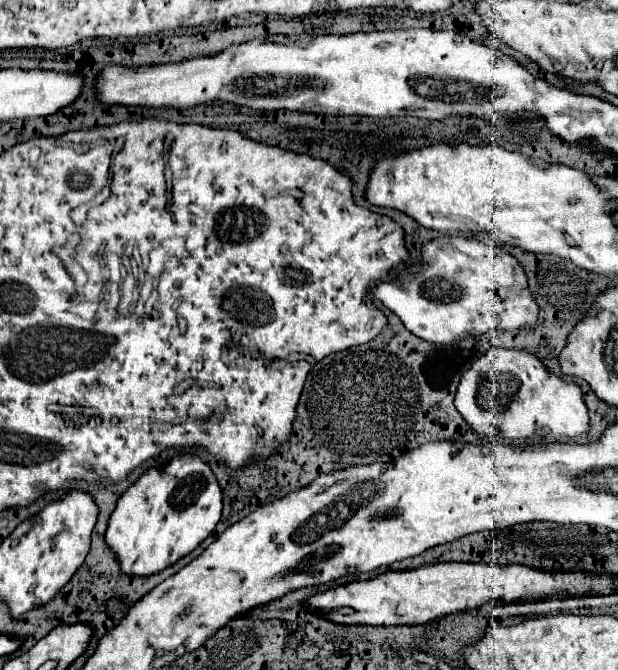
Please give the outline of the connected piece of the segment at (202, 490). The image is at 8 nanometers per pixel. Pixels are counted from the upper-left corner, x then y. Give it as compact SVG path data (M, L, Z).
M179 455L165 467L157 469L151 467L143 473L117 501L115 511L111 513L109 525L107 525L107 545L117 553L117 559L121 563L121 571L127 575L153 575L157 571L163 571L165 567L177 563L181 557L189 555L195 547L203 543L207 535L215 529L215 525L221 519L221 507L223 507L223 493L217 483L215 473L211 467L197 455Z

